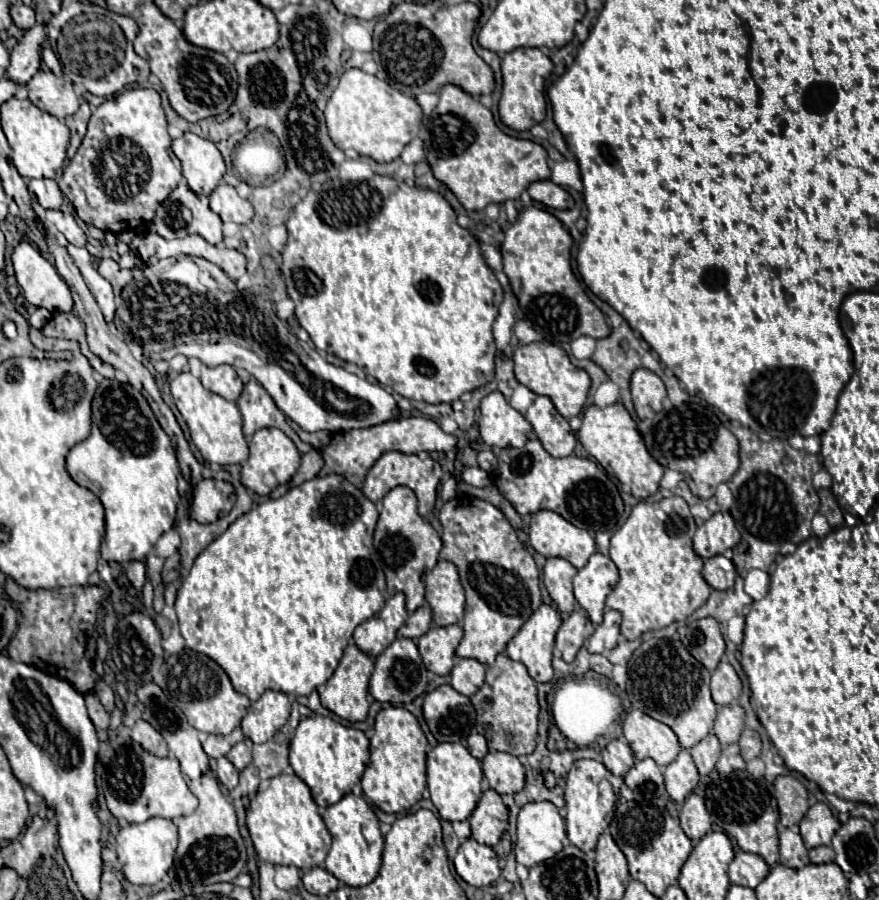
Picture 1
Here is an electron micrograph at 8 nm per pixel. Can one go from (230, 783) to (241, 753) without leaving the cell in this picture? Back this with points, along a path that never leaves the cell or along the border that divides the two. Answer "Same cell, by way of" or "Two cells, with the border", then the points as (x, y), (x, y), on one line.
Two cells, with the border (226, 757), (238, 770), (240, 770)

